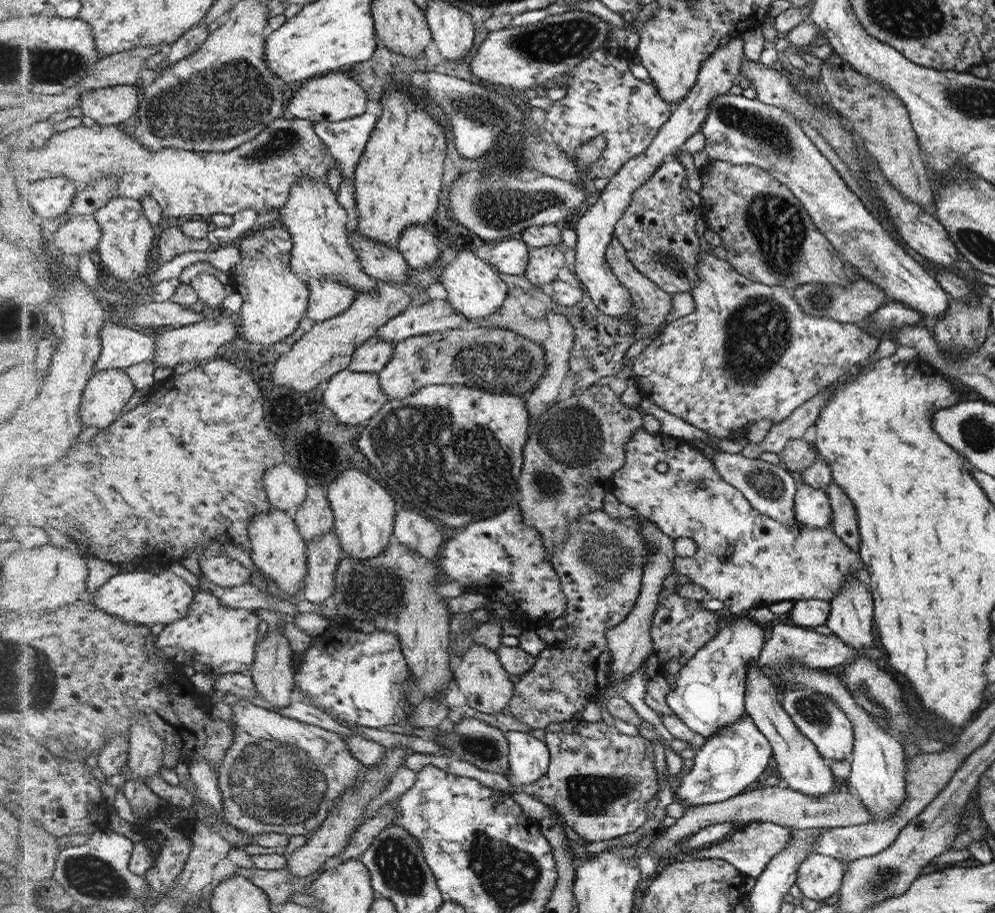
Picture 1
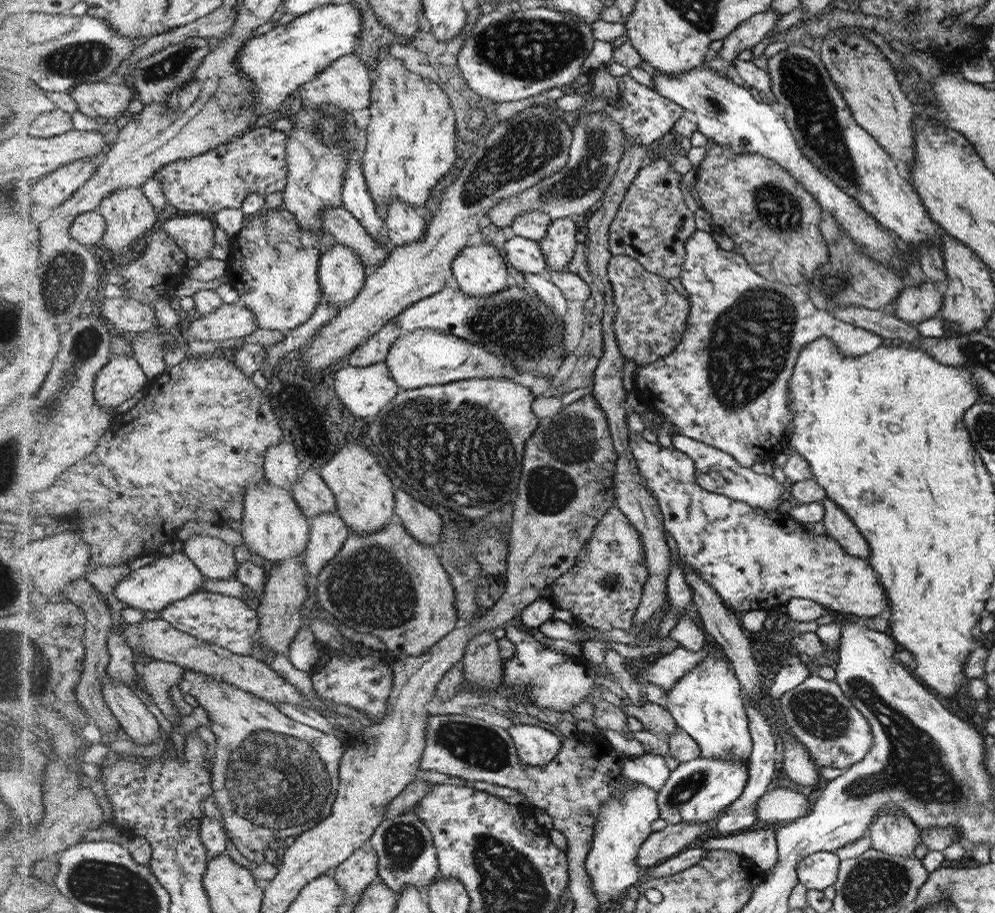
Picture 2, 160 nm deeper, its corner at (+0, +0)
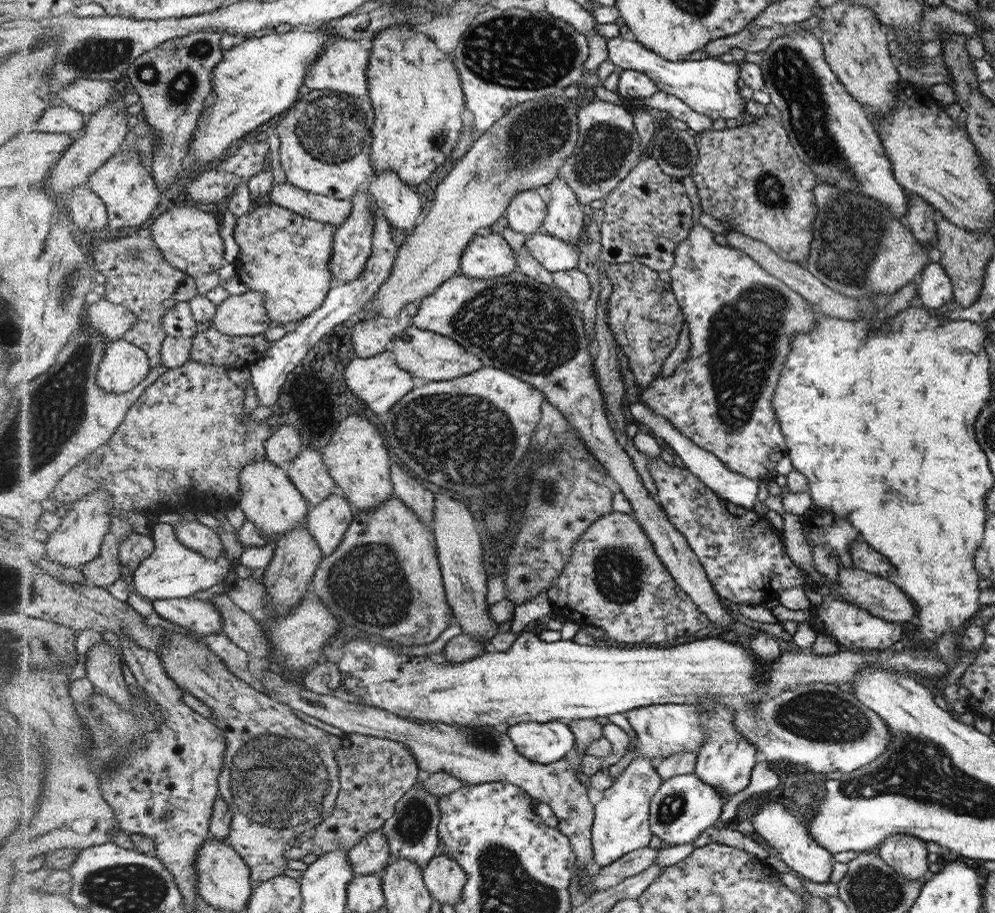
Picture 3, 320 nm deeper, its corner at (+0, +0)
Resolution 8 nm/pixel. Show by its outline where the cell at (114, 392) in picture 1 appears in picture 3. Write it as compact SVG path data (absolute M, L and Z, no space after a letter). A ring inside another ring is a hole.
M125 339L109 344L100 368L100 388L116 394L134 390L152 372L150 356L136 344Z

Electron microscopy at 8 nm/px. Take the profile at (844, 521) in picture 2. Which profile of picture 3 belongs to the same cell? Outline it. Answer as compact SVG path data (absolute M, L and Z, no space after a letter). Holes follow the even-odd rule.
M860 538L851 543L851 556L855 568L861 568L886 579L890 578L891 574L895 574L896 567L888 557L875 551Z

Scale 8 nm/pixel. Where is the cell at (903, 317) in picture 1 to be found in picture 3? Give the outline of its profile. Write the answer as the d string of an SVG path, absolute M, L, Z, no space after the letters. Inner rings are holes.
M929 261L919 278L916 305L937 310L953 301L954 289L951 278L941 262Z

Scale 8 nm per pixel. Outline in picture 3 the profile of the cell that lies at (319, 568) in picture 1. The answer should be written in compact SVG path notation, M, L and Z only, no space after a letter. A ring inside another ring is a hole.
M339 491L328 495L308 513L307 527L321 548L322 557L330 557L338 548L354 513L349 500Z

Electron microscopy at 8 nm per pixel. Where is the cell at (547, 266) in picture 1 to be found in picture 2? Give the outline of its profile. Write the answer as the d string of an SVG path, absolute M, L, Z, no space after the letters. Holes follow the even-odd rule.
M575 217L557 218L548 225L540 246L547 258L549 271L562 271L563 266L572 260L572 256L579 250L574 237L576 233Z

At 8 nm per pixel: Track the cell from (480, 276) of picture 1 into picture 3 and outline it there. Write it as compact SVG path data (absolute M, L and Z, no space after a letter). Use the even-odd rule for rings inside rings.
M488 230L468 243L460 261L462 275L480 280L510 274L516 254L502 235Z

